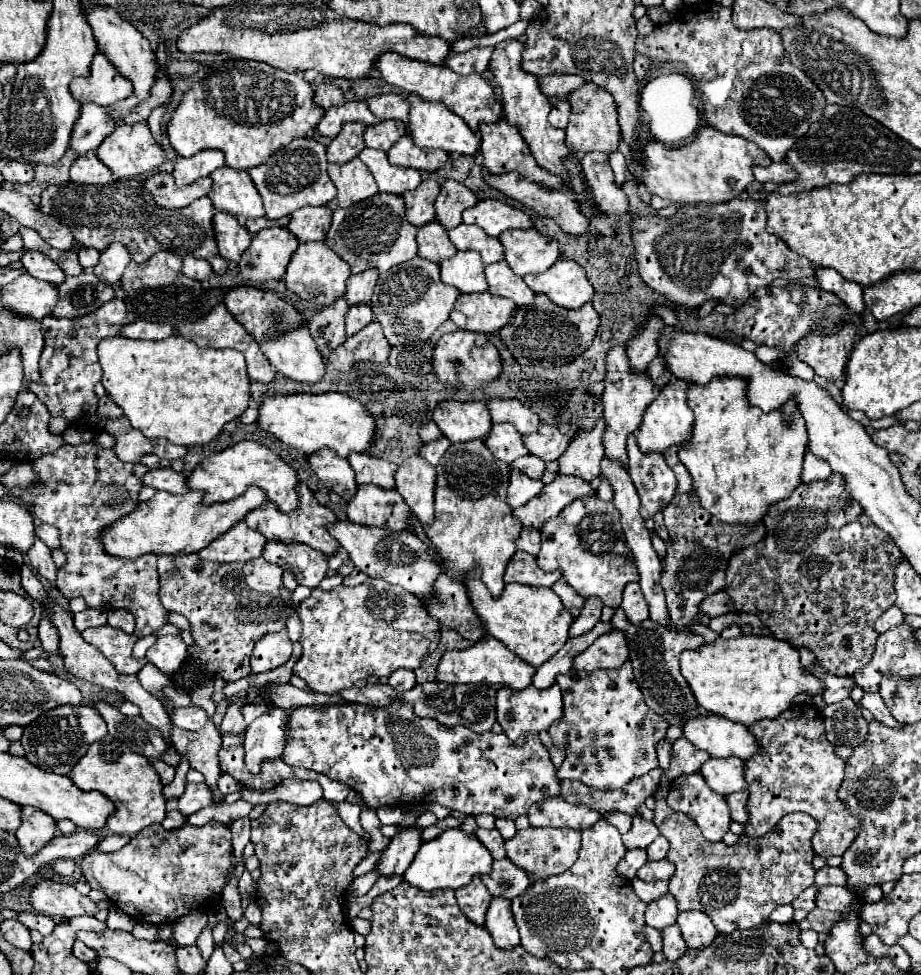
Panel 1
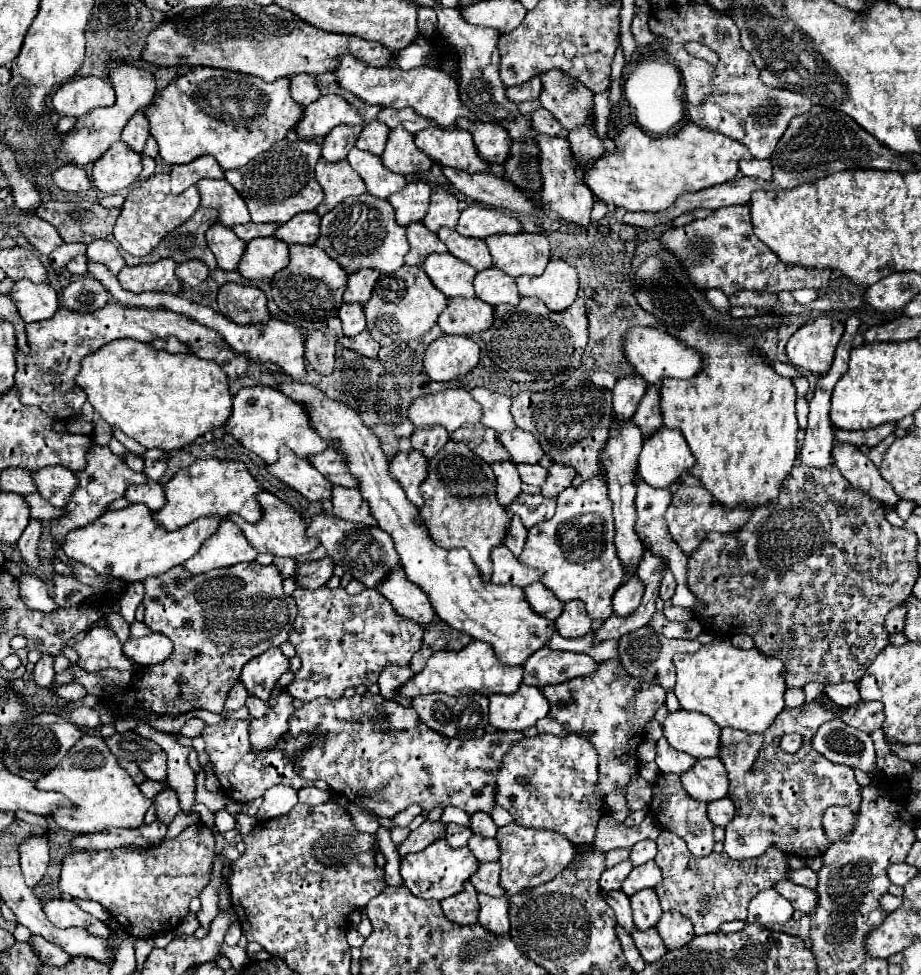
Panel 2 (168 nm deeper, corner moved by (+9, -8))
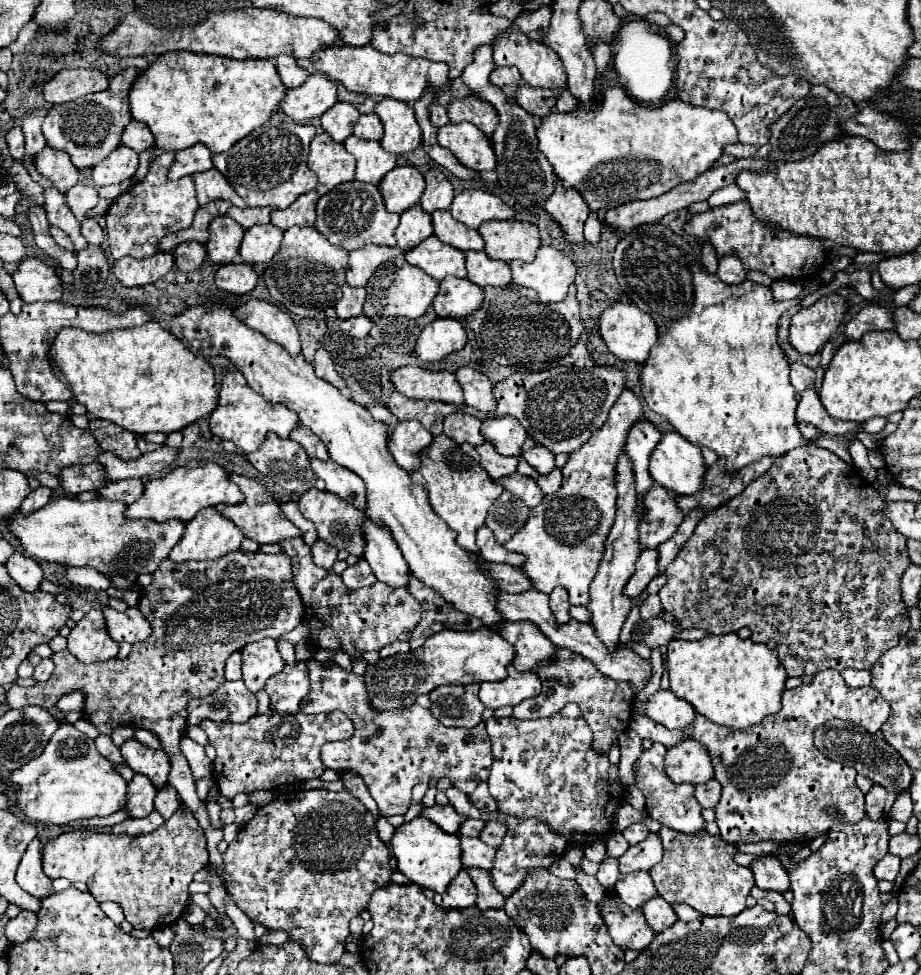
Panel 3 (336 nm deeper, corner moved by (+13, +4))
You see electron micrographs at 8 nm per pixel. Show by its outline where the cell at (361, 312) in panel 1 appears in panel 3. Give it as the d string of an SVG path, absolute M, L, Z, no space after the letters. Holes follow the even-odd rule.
M342 287L342 299L336 303L336 313L340 319L350 319L350 317L360 317L362 315L362 305L366 299L366 289L364 287Z

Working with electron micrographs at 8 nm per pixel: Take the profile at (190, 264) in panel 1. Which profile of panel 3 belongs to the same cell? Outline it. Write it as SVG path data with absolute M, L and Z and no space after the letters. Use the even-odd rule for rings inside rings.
M186 241L186 243L178 245L172 251L172 255L174 255L174 263L180 271L196 271L206 259L206 249L202 243Z

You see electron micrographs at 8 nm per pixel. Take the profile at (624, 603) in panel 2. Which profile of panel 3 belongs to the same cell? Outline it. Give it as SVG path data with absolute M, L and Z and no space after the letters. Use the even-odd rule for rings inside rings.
M644 549L636 561L636 571L626 583L622 593L630 599L638 597L638 593L642 593L642 589L656 577L656 573L658 573L658 553L656 549Z

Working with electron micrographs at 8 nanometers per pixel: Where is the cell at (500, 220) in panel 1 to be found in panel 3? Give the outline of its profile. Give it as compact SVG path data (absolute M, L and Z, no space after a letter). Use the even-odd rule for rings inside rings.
M466 189L456 195L450 213L456 221L474 229L478 229L484 221L514 217L514 209L510 205L506 205L500 197L480 189Z

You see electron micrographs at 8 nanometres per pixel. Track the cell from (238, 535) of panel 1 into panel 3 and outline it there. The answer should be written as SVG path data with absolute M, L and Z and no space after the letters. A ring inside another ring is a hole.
M206 507L198 511L198 515L186 525L184 537L178 541L178 545L170 551L172 561L204 561L204 559L220 559L230 551L238 551L242 545L244 537L242 531L226 517L222 517L214 507Z

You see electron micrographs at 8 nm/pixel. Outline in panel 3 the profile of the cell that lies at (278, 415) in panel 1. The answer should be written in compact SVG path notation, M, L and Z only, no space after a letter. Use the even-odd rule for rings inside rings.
M232 371L224 377L224 381L220 383L218 407L210 415L210 431L220 439L234 441L236 447L246 455L262 447L262 441L270 431L276 433L278 437L290 437L290 433L298 427L298 423L300 423L298 413L290 411L286 405L266 401L262 395L250 389L240 371Z

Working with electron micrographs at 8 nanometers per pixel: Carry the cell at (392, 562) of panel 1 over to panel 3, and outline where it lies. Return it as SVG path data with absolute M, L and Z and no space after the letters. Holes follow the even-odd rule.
M318 489L306 491L300 497L298 507L300 507L300 513L316 525L318 539L322 539L328 545L334 545L338 549L346 549L350 555L356 555L358 559L364 557L364 547L366 547L366 539L364 539L364 531L362 531L362 523L366 521L366 513L364 511L358 511L356 507L352 507L346 501L342 501L334 493L318 491Z

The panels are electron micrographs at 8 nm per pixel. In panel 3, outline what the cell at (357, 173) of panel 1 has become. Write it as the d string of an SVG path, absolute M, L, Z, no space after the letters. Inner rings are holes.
M318 133L310 143L308 167L318 175L316 191L326 195L336 185L354 179L356 161L342 143L334 143L326 133Z

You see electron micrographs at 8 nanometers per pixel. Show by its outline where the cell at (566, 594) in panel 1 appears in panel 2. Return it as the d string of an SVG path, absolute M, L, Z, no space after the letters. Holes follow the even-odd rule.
M534 583L534 585L528 585L524 589L524 597L528 601L528 605L540 613L542 617L550 619L550 621L556 621L556 617L562 613L562 603L554 597L554 593L550 593L542 583Z

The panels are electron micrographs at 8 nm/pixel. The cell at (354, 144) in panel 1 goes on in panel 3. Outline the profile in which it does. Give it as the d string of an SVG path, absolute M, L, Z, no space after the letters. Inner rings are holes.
M338 101L334 107L330 107L330 111L326 111L322 115L322 129L334 141L344 143L344 139L352 135L352 127L356 125L358 117L360 117L360 113L354 105Z

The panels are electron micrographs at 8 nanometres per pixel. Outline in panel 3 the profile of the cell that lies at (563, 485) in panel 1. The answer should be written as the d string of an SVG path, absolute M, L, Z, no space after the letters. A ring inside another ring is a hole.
M514 473L506 479L506 491L510 491L520 501L524 501L528 509L534 509L544 499L544 493L542 493L542 489L538 489L536 481L530 477L524 477L520 473Z

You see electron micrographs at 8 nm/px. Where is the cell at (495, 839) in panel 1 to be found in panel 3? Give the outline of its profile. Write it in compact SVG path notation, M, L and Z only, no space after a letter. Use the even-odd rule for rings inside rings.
M488 821L480 833L480 839L490 845L490 847L498 847L502 843L502 837L506 833L506 827L500 823L500 821Z

